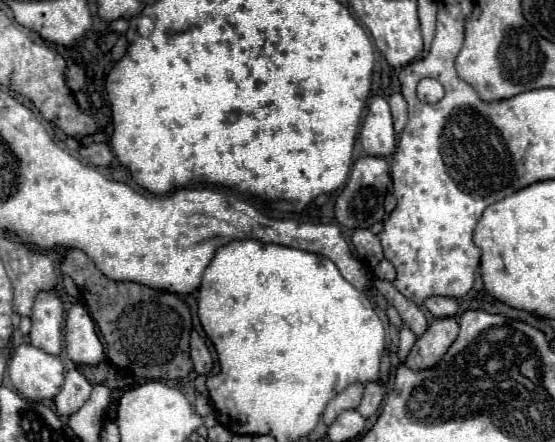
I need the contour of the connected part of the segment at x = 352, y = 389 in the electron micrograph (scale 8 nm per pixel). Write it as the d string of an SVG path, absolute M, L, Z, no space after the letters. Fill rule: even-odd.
M351 383L347 385L325 409L323 413L323 423L325 425L331 425L333 419L341 413L341 411L347 411L347 409L355 409L359 403L361 403L361 395L363 395L363 383Z

